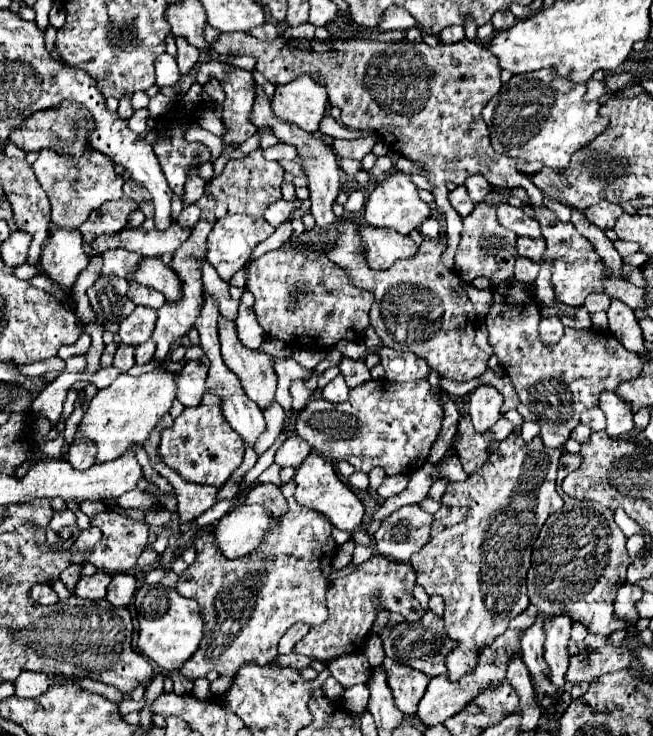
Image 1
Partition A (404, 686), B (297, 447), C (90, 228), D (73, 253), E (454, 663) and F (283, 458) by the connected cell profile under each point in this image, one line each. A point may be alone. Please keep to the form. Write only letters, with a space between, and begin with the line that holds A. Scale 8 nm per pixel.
A
B F
C
D
E

